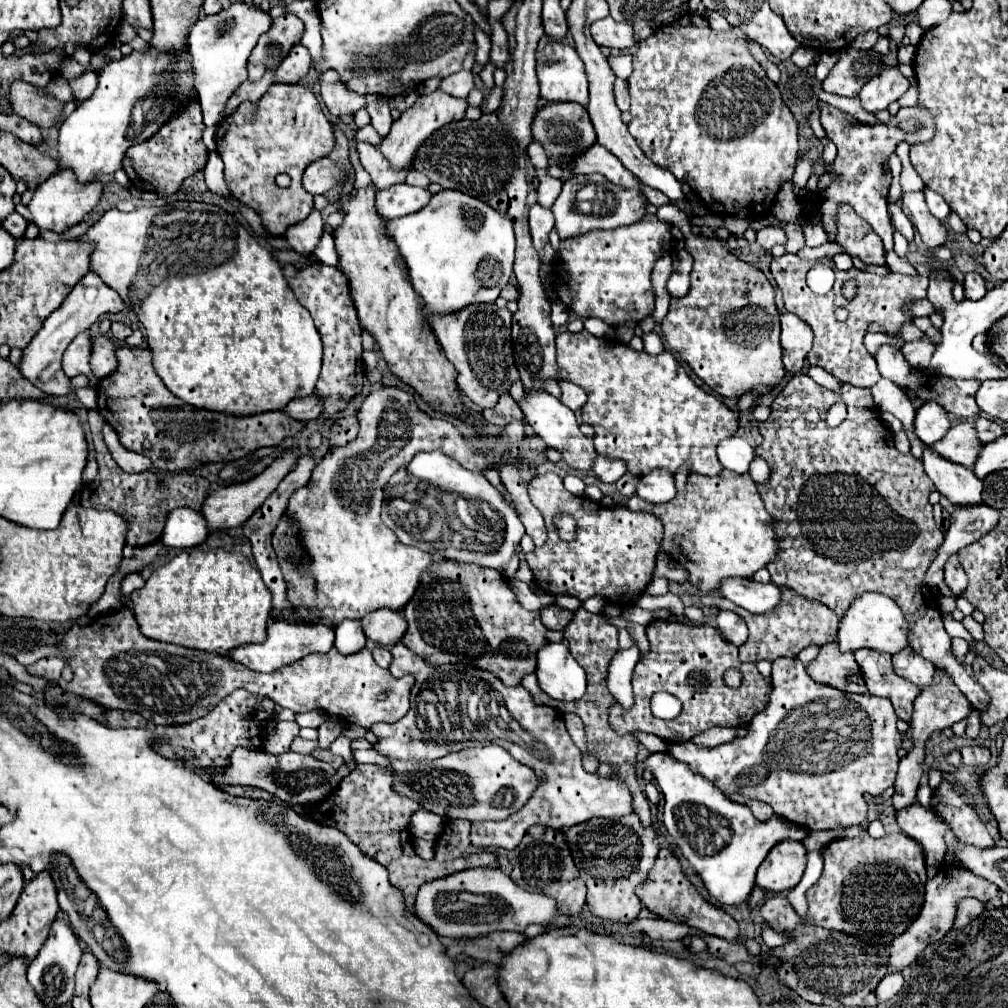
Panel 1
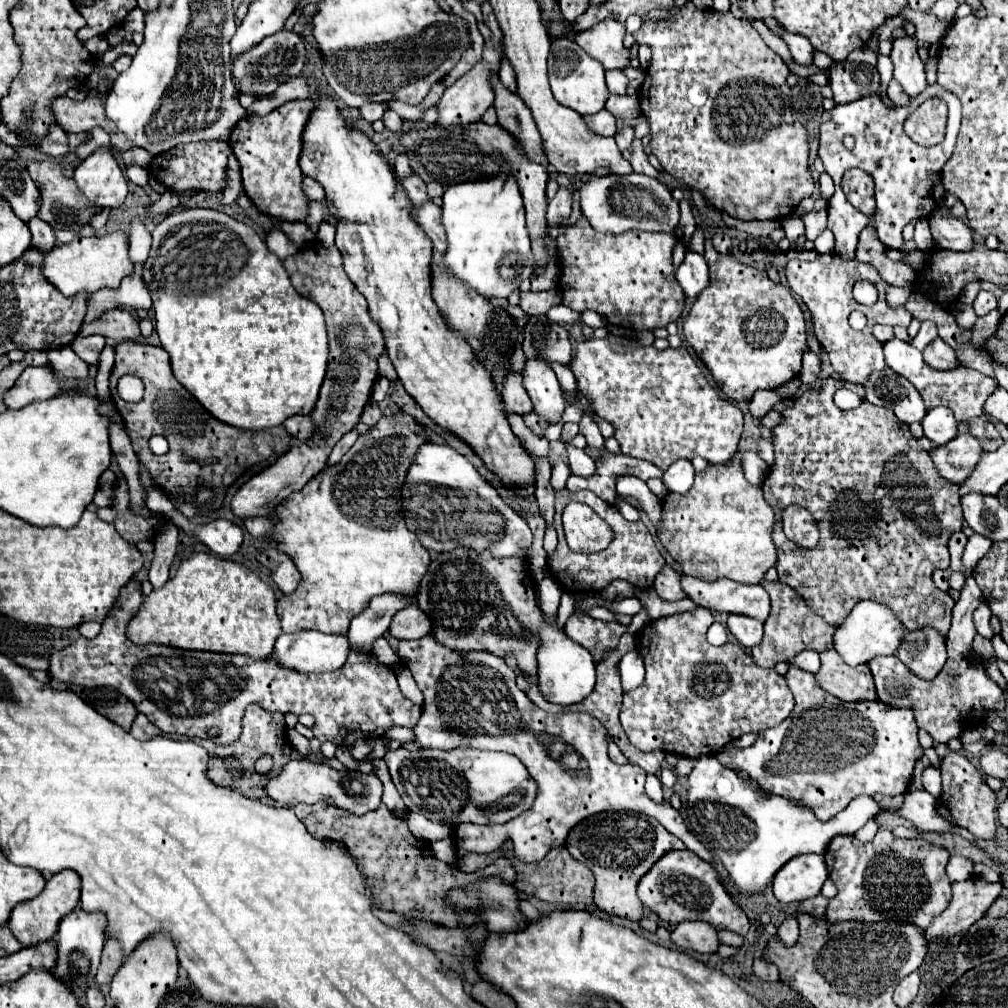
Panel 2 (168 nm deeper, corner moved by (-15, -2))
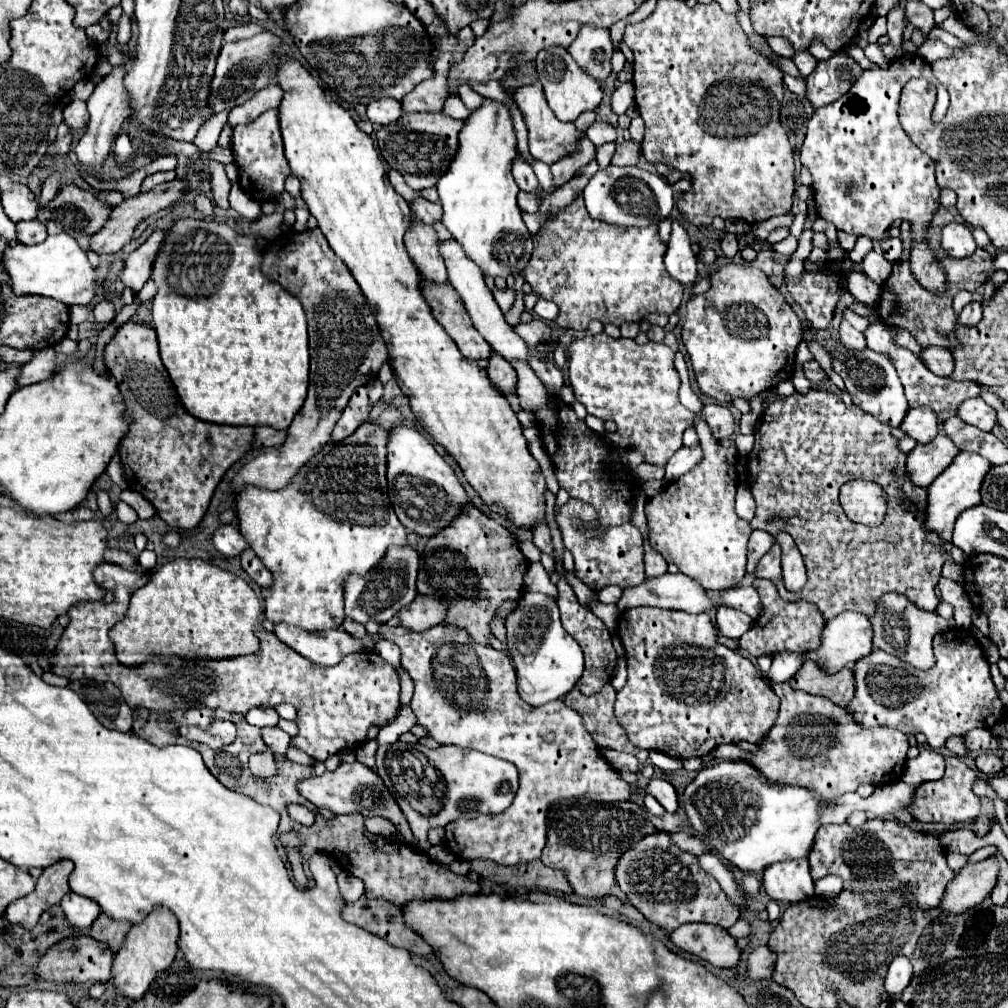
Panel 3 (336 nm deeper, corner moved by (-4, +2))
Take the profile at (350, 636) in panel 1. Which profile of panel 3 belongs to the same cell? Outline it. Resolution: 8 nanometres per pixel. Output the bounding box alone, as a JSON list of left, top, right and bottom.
[344,546,418,624]

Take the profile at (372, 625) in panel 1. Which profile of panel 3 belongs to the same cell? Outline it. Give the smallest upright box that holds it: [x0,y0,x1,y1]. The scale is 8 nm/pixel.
[396,594,446,632]

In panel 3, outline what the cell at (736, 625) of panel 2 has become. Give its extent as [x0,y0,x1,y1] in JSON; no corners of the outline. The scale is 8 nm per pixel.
[716,608,752,640]

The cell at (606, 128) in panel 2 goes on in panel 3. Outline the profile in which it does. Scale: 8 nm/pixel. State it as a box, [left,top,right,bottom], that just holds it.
[584,120,616,146]

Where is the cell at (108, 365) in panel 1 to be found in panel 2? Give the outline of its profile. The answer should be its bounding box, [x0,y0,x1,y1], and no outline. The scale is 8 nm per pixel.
[71,336,105,364]

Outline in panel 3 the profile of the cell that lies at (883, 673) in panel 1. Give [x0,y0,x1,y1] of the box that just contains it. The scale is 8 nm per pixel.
[848,628,1006,750]

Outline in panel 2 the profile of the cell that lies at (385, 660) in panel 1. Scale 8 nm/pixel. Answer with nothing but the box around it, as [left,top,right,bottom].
[373,636,399,668]

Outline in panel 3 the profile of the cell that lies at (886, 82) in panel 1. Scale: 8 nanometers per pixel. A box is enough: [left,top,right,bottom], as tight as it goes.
[886,6,908,48]

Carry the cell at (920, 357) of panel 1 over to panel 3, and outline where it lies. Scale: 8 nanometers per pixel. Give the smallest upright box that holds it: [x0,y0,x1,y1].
[922,346,954,376]

